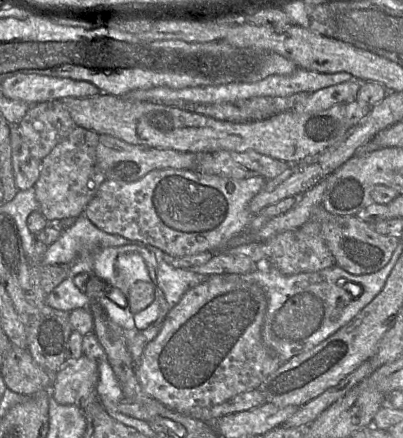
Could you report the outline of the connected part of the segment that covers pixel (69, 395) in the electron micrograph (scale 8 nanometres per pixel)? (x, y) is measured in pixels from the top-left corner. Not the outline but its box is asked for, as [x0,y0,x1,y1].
[50,354,98,407]

